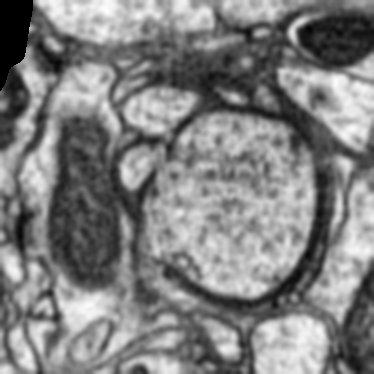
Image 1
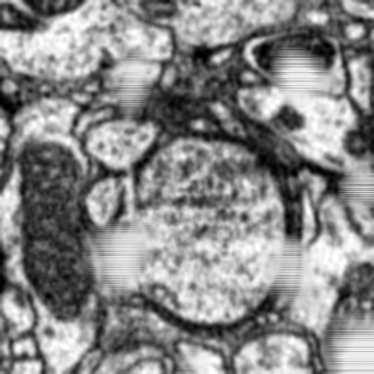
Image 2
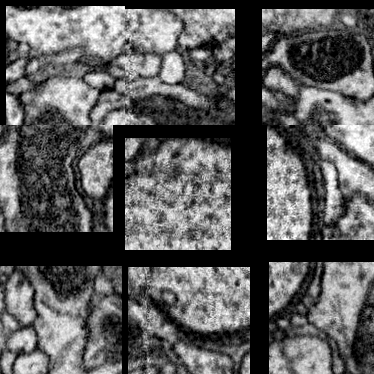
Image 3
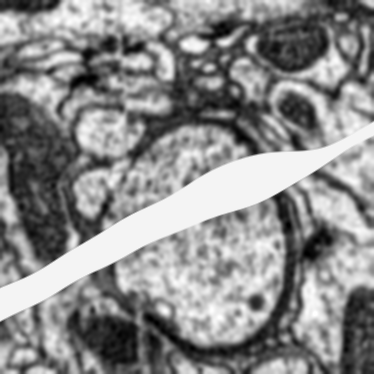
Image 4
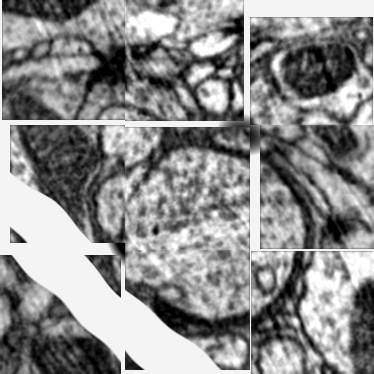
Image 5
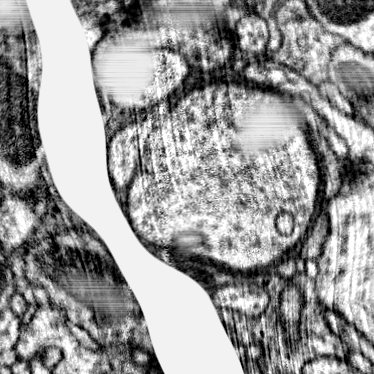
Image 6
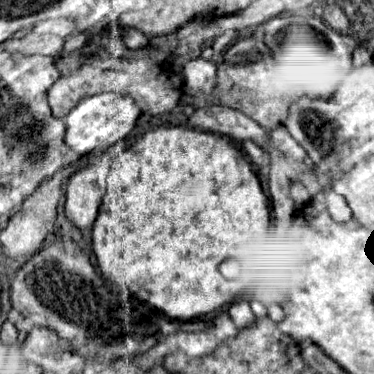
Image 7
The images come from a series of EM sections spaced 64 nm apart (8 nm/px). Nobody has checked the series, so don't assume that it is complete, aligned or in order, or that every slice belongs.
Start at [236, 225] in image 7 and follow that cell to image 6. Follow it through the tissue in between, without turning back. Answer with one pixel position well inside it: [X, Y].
[229, 157]

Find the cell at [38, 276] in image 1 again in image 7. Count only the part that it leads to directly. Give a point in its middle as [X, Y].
[27, 230]

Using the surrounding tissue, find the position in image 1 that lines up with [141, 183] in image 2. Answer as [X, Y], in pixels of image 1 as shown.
[173, 153]

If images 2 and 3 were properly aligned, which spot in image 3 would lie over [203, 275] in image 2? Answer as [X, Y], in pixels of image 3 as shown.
[213, 279]

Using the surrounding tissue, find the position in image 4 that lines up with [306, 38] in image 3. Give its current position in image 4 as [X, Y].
[271, 29]

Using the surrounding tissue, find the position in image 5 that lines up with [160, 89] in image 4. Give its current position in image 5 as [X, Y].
[170, 95]

